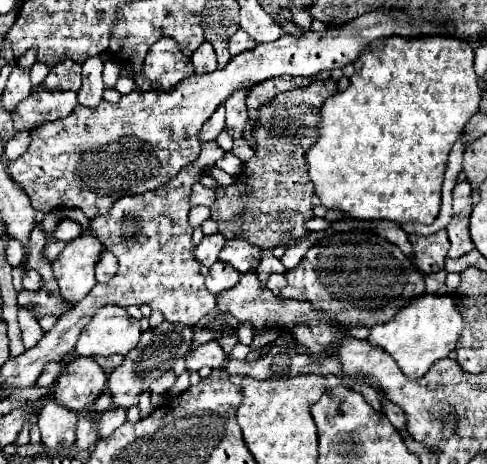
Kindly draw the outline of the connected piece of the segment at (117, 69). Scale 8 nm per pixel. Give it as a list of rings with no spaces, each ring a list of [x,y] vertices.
[[[108,60],[104,64],[103,81],[107,88],[114,88],[121,72],[121,67],[115,61]]]

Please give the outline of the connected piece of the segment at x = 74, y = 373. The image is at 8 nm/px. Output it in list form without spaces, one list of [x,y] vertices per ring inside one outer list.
[[[74,357],[68,371],[60,375],[54,391],[54,401],[72,411],[84,411],[106,389],[106,373],[92,357]]]

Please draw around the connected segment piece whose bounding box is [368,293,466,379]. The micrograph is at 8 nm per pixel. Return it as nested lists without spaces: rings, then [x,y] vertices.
[[[424,293],[420,297],[412,297],[406,307],[402,307],[392,321],[386,325],[376,325],[370,329],[368,341],[372,345],[380,345],[388,351],[398,367],[412,379],[422,377],[438,359],[448,357],[448,353],[456,347],[460,331],[464,329],[464,317],[460,305],[452,295],[432,295]]]

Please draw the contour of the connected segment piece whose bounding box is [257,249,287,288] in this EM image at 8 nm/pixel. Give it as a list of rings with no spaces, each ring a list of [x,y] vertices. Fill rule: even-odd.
[[[263,250],[260,264],[257,268],[261,287],[266,287],[267,279],[271,273],[285,273],[287,270],[281,261],[274,257],[271,250]]]

